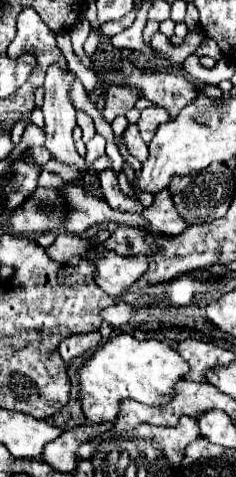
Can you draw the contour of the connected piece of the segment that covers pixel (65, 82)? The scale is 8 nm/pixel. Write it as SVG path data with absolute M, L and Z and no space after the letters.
M49 66L47 68L47 76L45 76L45 102L43 102L43 116L45 116L45 132L47 132L47 142L45 142L45 148L51 152L51 156L63 164L69 164L71 168L75 168L77 176L73 178L77 184L85 184L85 176L87 176L87 164L85 164L85 158L81 158L75 150L75 142L71 138L71 132L73 128L77 126L75 124L75 108L71 104L71 98L69 98L69 90L71 90L71 82L73 82L75 74L67 68L67 70L61 70L59 66Z

